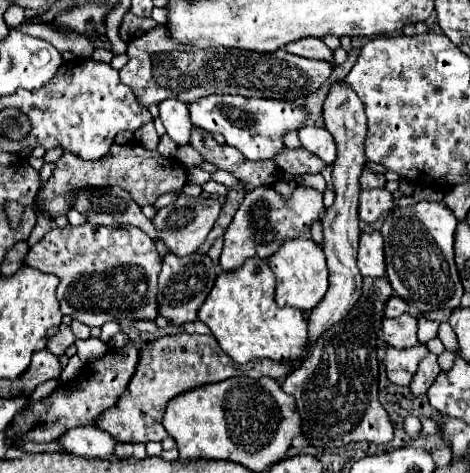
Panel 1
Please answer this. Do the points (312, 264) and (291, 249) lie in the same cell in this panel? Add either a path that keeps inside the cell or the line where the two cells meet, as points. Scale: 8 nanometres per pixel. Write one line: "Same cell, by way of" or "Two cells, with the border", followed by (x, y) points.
Same cell, by way of (302, 255)

